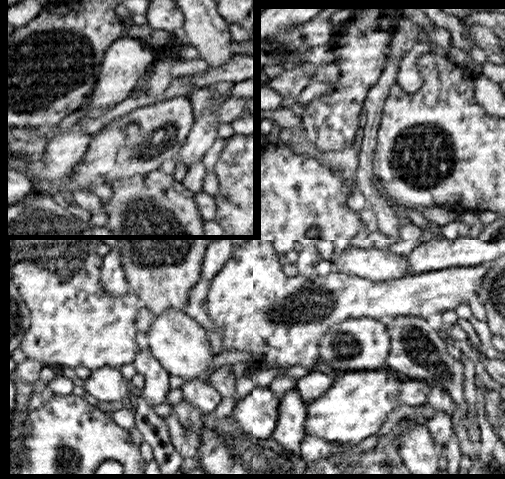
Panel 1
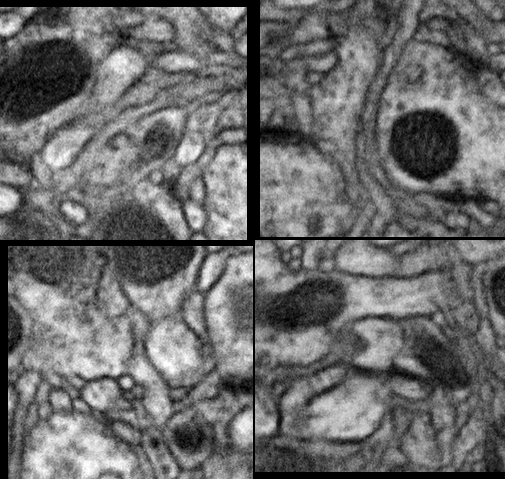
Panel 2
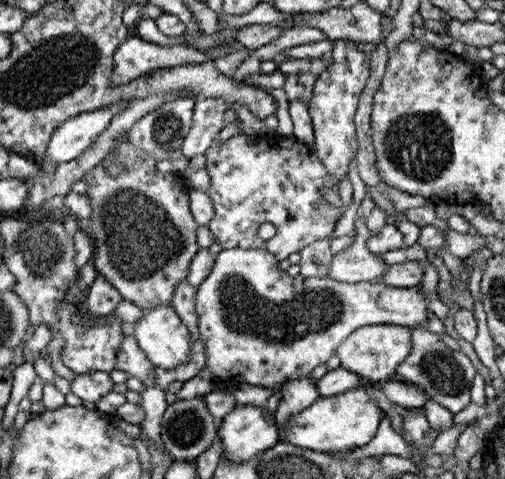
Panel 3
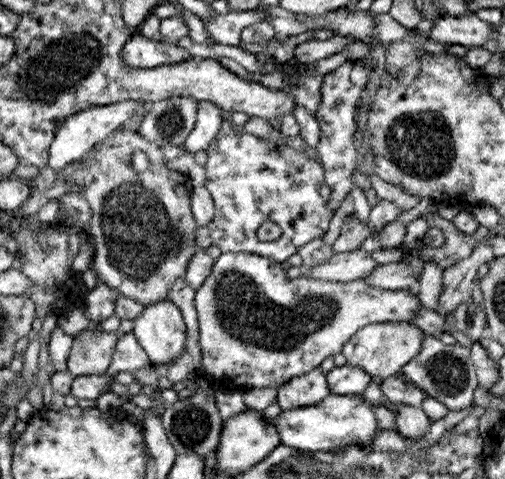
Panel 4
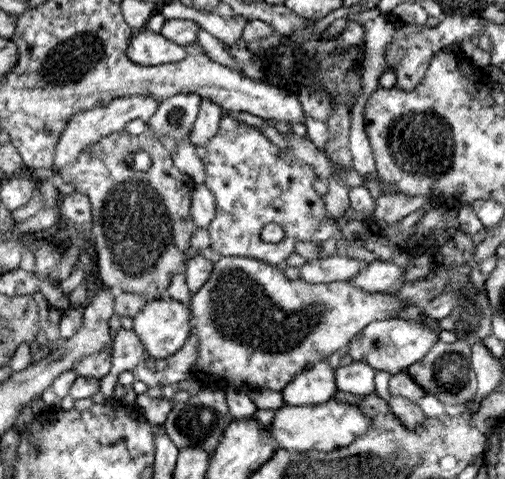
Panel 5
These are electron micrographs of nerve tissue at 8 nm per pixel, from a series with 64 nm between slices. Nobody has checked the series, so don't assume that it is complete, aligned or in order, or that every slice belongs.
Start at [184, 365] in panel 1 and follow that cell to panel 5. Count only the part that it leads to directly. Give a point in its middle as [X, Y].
[164, 326]

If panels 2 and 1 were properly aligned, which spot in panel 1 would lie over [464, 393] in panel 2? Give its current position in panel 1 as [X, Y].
[461, 396]

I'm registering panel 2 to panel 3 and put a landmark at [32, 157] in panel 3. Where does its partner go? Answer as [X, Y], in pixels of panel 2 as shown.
[26, 163]

